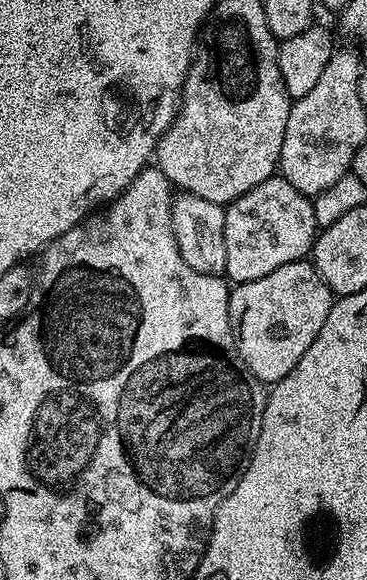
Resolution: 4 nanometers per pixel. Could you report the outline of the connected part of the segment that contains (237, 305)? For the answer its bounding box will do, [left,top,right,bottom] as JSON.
[229,261,333,381]

